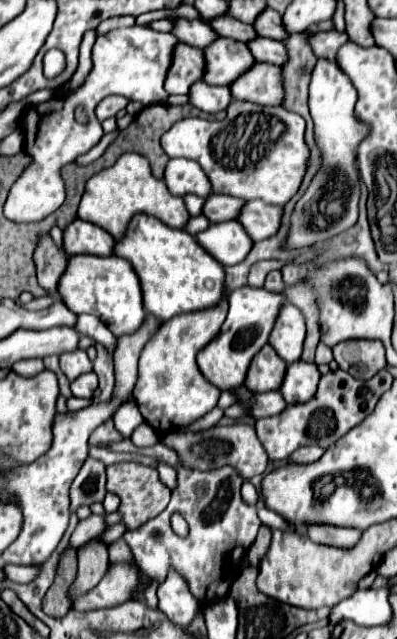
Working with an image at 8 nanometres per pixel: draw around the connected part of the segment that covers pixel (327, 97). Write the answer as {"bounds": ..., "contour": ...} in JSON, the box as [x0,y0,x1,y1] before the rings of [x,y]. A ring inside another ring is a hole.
{"bounds":[289,57,367,247],"contour":[[[321,57],[313,69],[309,83],[309,109],[315,121],[317,145],[323,151],[323,167],[315,175],[307,193],[299,199],[295,213],[291,217],[289,247],[307,247],[317,241],[325,241],[337,233],[347,231],[357,221],[357,203],[359,203],[359,173],[355,169],[355,149],[359,141],[367,135],[367,125],[359,123],[353,115],[357,103],[357,89],[341,73],[337,61]]]}

